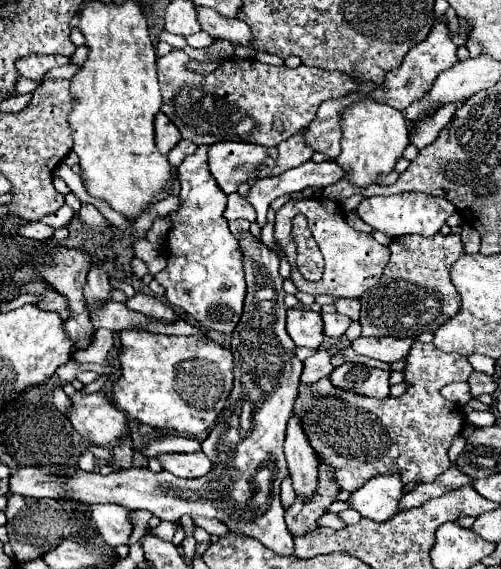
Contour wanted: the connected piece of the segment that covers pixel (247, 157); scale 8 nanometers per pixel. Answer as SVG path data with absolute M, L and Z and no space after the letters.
M219 142L209 146L209 172L217 180L219 188L229 194L239 184L255 178L259 166L265 164L269 152L261 144L249 142Z

